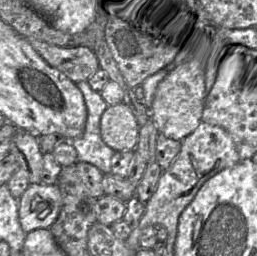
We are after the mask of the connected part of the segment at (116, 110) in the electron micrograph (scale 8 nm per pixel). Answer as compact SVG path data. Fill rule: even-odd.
M124 102L108 106L102 115L102 138L114 151L134 150L139 140L139 128L134 112Z

